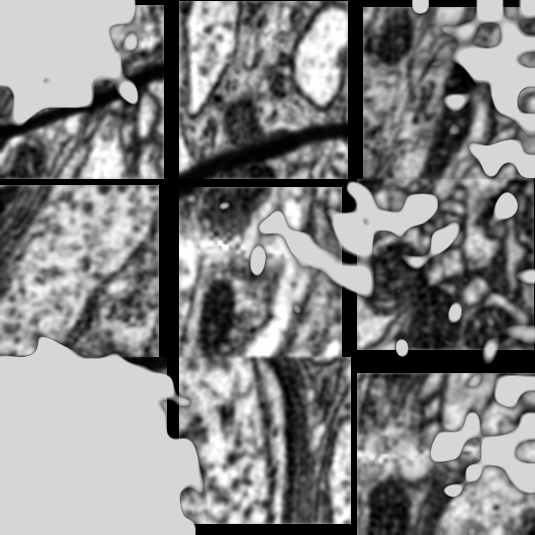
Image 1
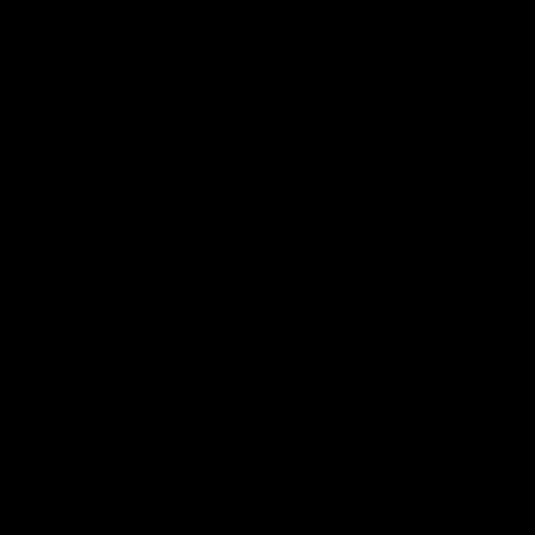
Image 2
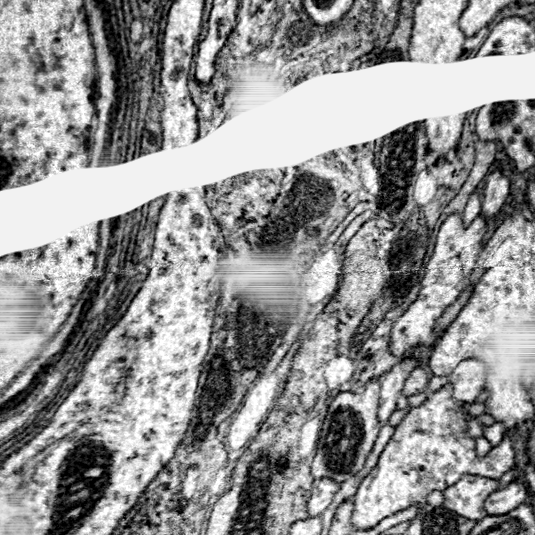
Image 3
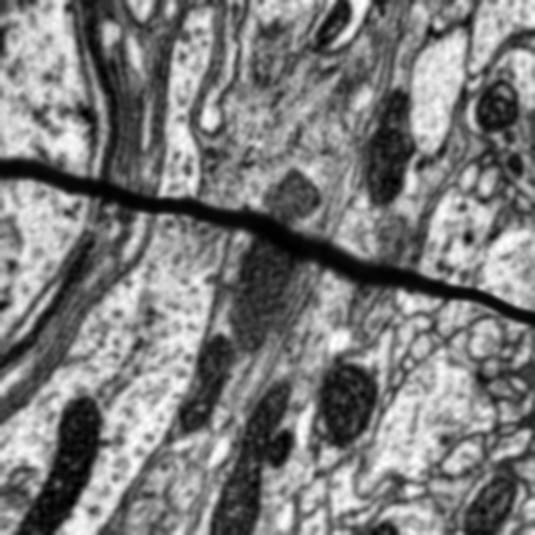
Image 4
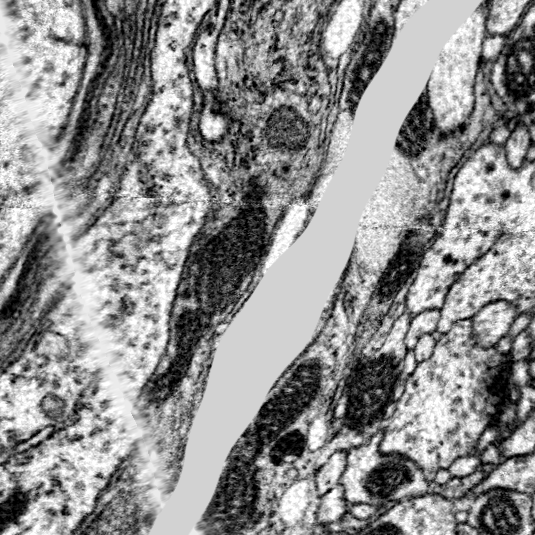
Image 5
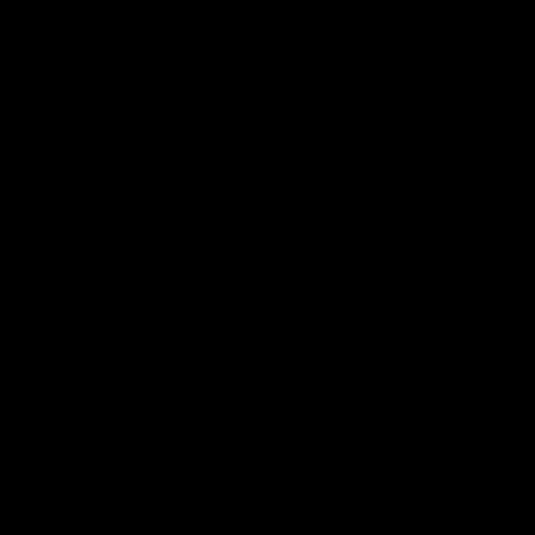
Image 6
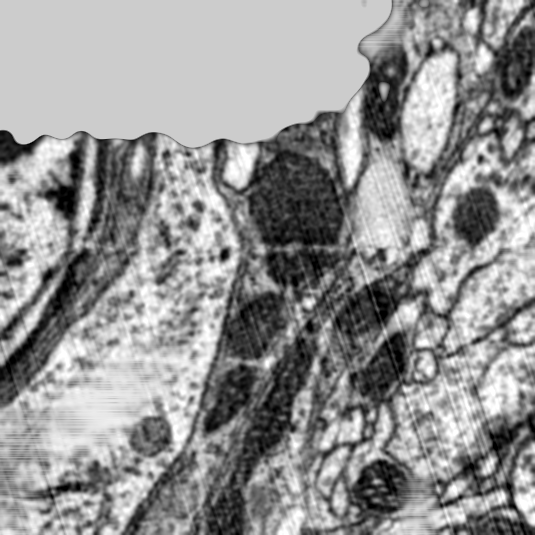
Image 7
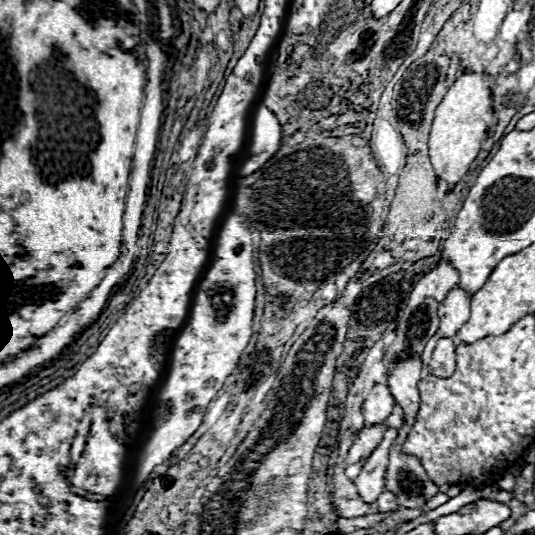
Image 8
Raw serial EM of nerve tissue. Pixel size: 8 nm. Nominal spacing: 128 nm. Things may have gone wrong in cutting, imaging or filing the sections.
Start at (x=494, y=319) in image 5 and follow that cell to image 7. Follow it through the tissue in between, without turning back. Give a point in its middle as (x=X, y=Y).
(x=526, y=326)

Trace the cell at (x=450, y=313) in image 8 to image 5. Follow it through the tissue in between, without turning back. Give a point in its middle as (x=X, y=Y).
(x=423, y=323)

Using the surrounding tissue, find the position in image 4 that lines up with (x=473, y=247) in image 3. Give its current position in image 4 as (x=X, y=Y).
(x=464, y=238)

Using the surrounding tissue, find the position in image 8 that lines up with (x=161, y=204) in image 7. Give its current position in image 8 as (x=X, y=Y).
(x=201, y=212)

